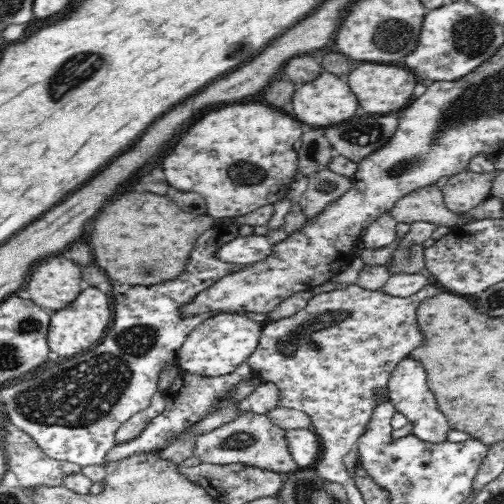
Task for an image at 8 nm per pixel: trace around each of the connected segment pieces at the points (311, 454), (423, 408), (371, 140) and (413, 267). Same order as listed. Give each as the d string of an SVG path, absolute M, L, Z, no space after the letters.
M298 428L287 431L286 442L299 469L312 468L319 462L322 446L318 435L311 429Z
M412 357L404 358L396 370L390 374L389 380L389 400L394 409L406 416L406 419L412 423L412 434L426 442L440 444L447 440L447 434L450 431L448 420L444 413L440 412L436 405L436 397L428 388L426 381L426 372L418 360Z
M398 114L356 116L326 127L326 138L339 155L360 162L388 144L398 128Z
M426 222L412 223L410 230L392 251L391 259L387 262L389 273L395 275L425 272L430 275L424 264L424 242L431 237L432 232L438 227L438 224L426 224Z

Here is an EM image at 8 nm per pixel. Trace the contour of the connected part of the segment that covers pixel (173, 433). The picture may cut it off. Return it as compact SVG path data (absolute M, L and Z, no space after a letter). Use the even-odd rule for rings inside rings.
M243 362L230 374L216 377L198 376L197 374L185 372L185 370L179 370L176 380L164 391L164 395L169 401L167 405L168 410L163 413L163 416L156 417L152 422L148 422L146 430L136 438L124 442L124 444L115 444L114 448L106 454L106 463L138 456L140 453L153 454L153 451L156 451L157 454L168 448L176 441L176 436L180 436L180 434L200 422L200 420L207 418L209 413L215 411L218 401L224 399L233 388L248 381L248 378L252 378L253 375L254 372L248 362Z

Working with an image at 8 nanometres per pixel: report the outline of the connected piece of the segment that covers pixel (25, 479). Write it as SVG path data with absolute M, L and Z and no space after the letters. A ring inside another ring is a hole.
M18 428L2 440L7 466L27 493L40 486L60 486L64 476L82 470L78 464L49 458L30 435Z

